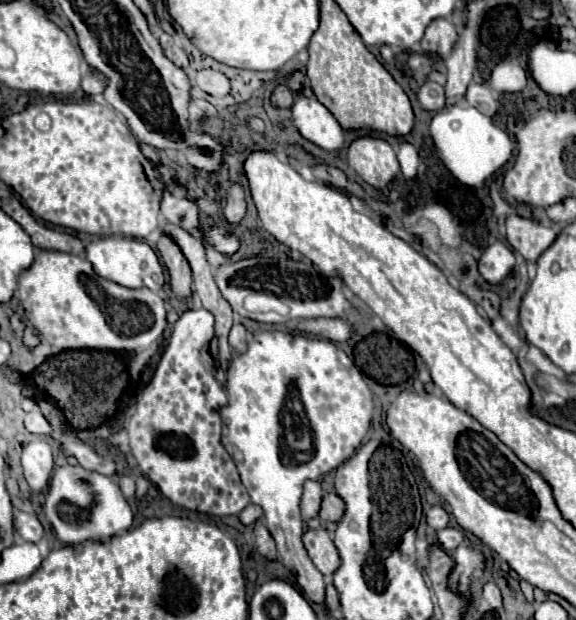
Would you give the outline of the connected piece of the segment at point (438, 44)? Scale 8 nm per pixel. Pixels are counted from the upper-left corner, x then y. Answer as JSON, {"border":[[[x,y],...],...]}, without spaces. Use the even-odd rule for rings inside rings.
{"border":[[[439,18],[427,26],[425,36],[421,40],[421,50],[429,52],[429,54],[447,56],[447,54],[451,54],[457,40],[459,40],[457,28],[449,20]]]}

